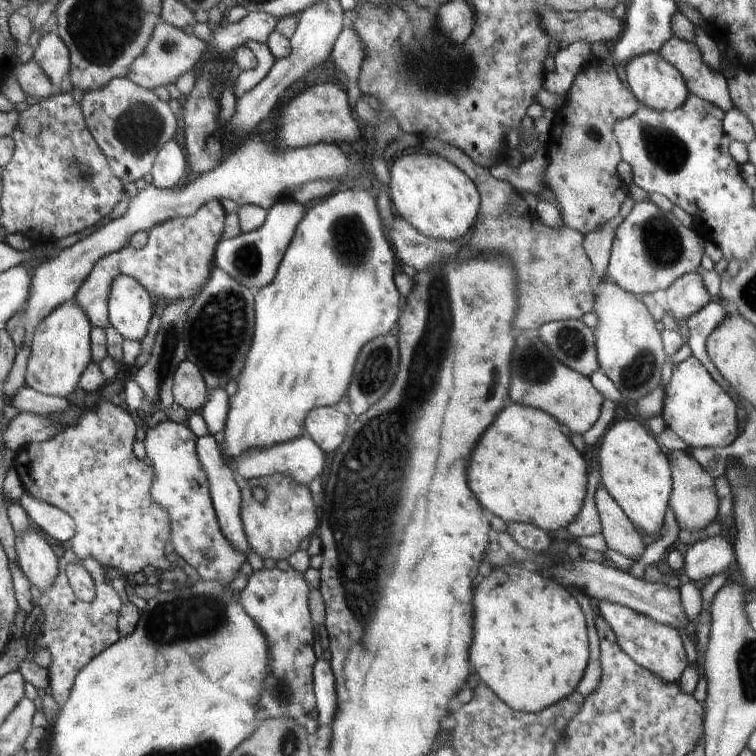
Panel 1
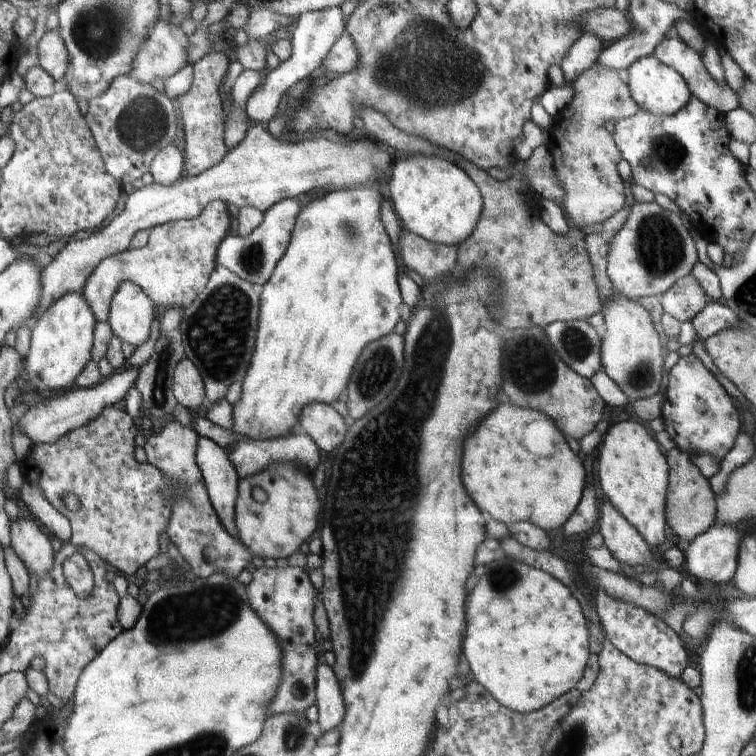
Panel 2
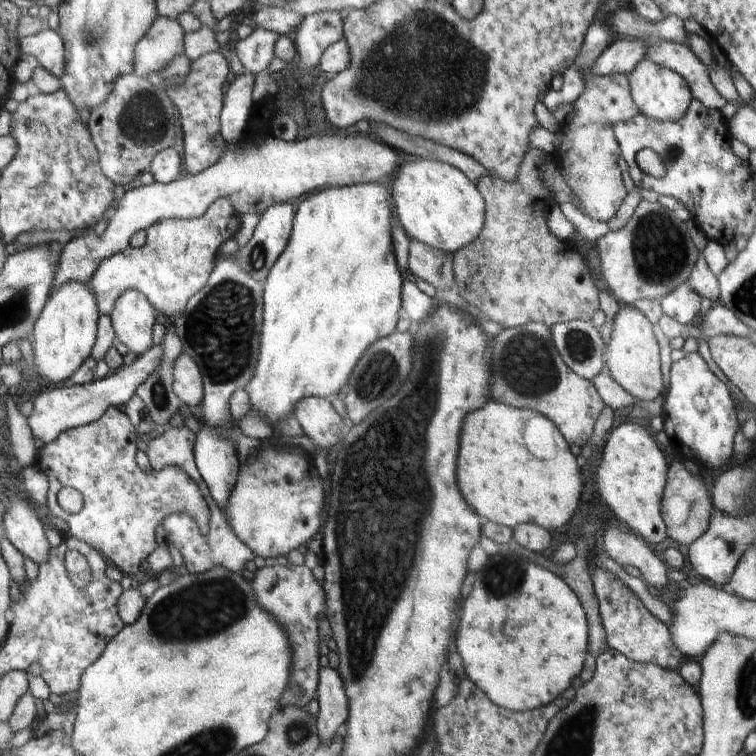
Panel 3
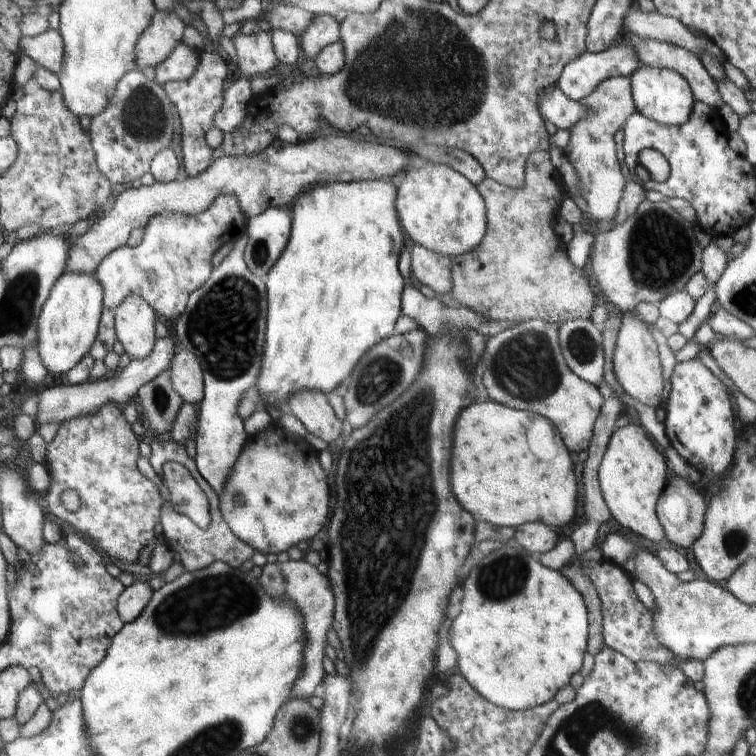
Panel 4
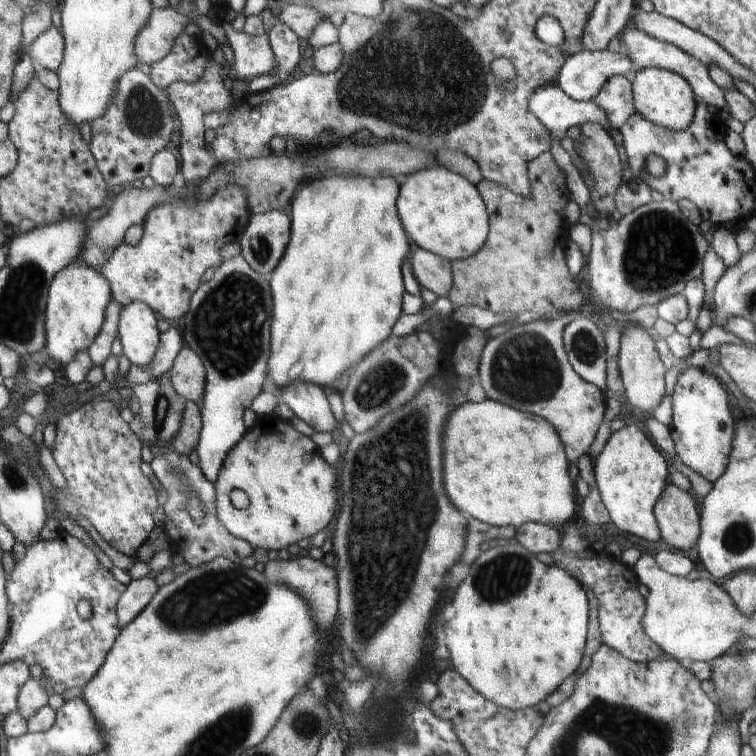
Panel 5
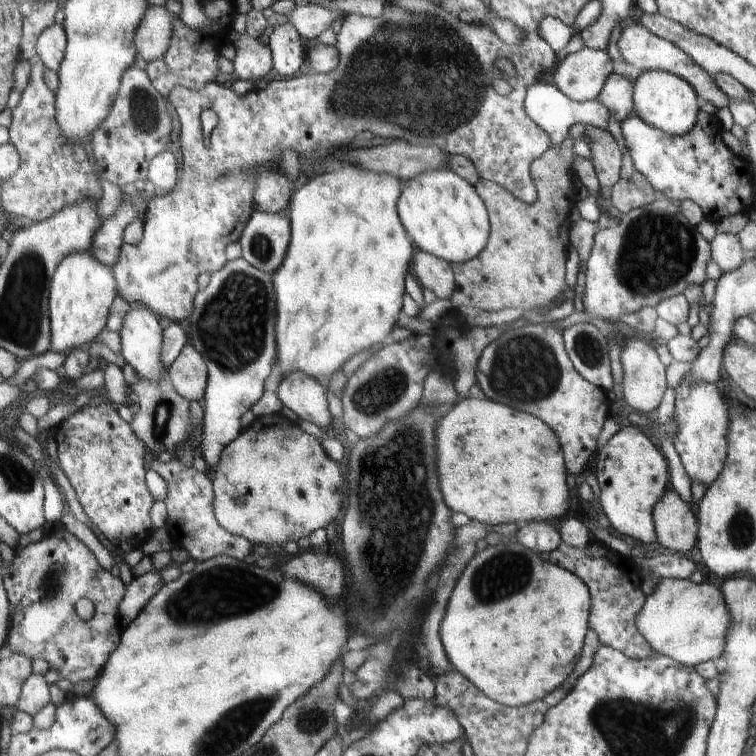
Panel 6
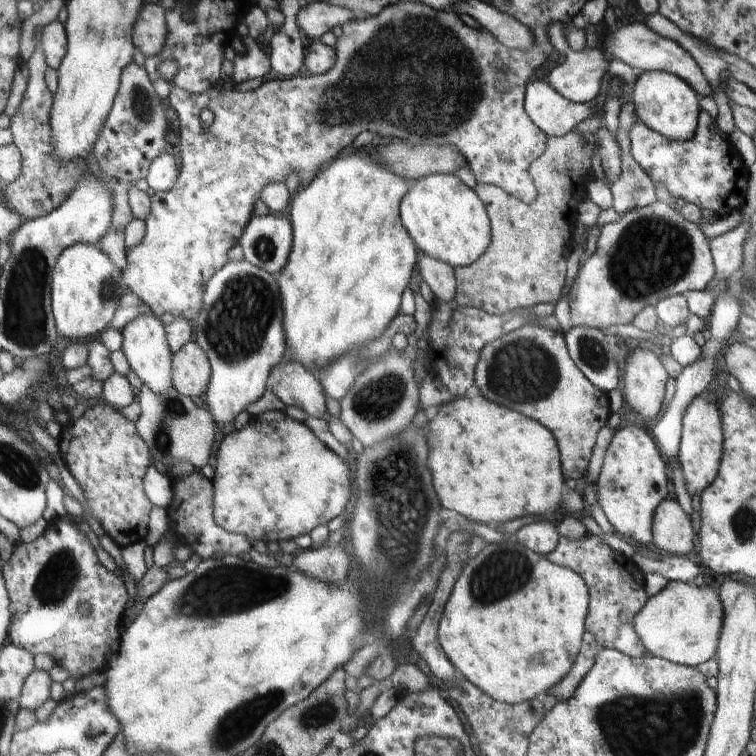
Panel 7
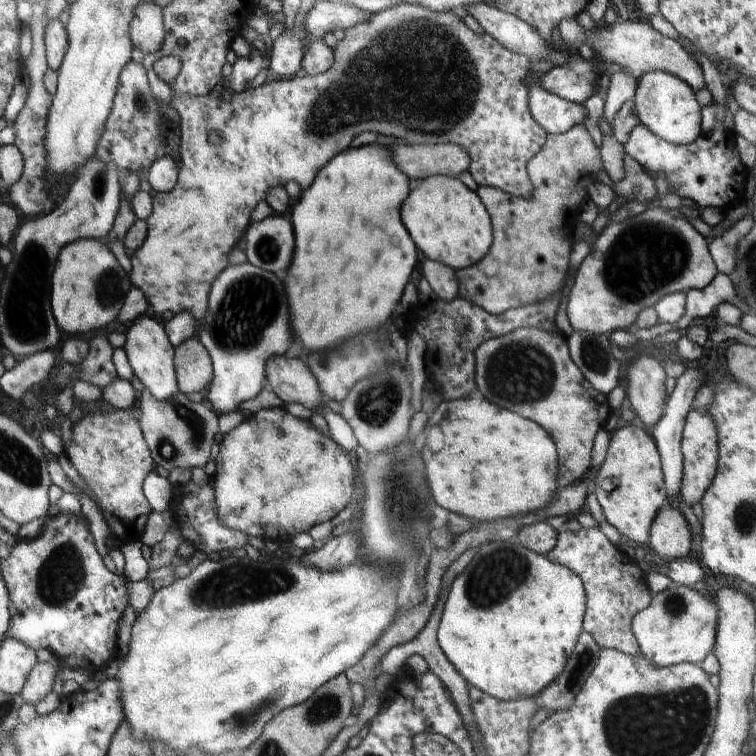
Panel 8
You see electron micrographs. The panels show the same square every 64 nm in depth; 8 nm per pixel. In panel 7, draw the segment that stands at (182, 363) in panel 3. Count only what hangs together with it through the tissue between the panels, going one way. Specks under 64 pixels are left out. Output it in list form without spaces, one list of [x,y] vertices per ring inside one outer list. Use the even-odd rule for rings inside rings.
[[[194,340],[188,341],[182,350],[173,354],[173,388],[181,395],[204,399],[209,386],[210,364],[208,355]]]

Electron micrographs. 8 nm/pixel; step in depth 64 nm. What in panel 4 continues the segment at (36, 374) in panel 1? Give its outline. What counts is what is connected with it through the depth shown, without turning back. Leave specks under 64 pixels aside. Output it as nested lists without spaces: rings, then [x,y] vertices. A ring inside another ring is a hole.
[[[68,272],[58,280],[38,324],[40,340],[37,349],[49,373],[68,376],[90,354],[102,330],[105,298],[106,288],[97,274]]]

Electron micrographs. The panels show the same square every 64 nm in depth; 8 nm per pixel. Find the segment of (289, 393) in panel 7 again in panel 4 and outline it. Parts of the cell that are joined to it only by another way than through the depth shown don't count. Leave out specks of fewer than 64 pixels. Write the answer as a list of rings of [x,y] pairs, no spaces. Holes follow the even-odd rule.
[[[302,390],[288,398],[292,414],[304,424],[307,432],[333,443],[342,434],[342,422],[336,417],[325,394],[317,390]]]

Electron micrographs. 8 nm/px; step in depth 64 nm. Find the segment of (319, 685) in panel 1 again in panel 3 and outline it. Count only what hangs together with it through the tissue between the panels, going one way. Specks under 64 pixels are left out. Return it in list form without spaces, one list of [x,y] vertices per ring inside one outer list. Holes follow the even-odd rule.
[[[323,668],[318,701],[320,712],[317,716],[317,730],[322,747],[330,747],[338,728],[348,720],[348,698],[344,692],[344,682],[338,670]]]

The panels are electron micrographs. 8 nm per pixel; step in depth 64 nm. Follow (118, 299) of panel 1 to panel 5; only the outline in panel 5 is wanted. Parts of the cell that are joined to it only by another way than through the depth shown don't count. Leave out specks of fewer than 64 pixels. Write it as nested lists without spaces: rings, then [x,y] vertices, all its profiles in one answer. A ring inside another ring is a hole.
[[[140,300],[122,305],[118,318],[118,338],[124,356],[131,364],[148,368],[148,364],[153,362],[154,354],[157,354],[158,342],[161,342],[152,308]]]

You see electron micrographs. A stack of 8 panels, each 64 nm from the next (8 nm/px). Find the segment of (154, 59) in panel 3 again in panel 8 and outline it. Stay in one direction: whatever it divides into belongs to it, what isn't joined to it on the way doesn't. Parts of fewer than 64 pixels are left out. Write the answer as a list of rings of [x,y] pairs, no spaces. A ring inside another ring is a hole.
[[[142,1],[130,22],[130,38],[144,54],[158,52],[165,40],[165,26],[161,7],[153,2]]]

